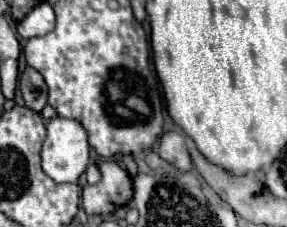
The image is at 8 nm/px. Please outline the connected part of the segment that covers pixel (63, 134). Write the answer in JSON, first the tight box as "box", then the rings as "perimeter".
{"box":[42,117,88,183],"perimeter":[[[52,117],[42,145],[42,169],[56,183],[76,183],[88,165],[88,137],[80,123]]]}

